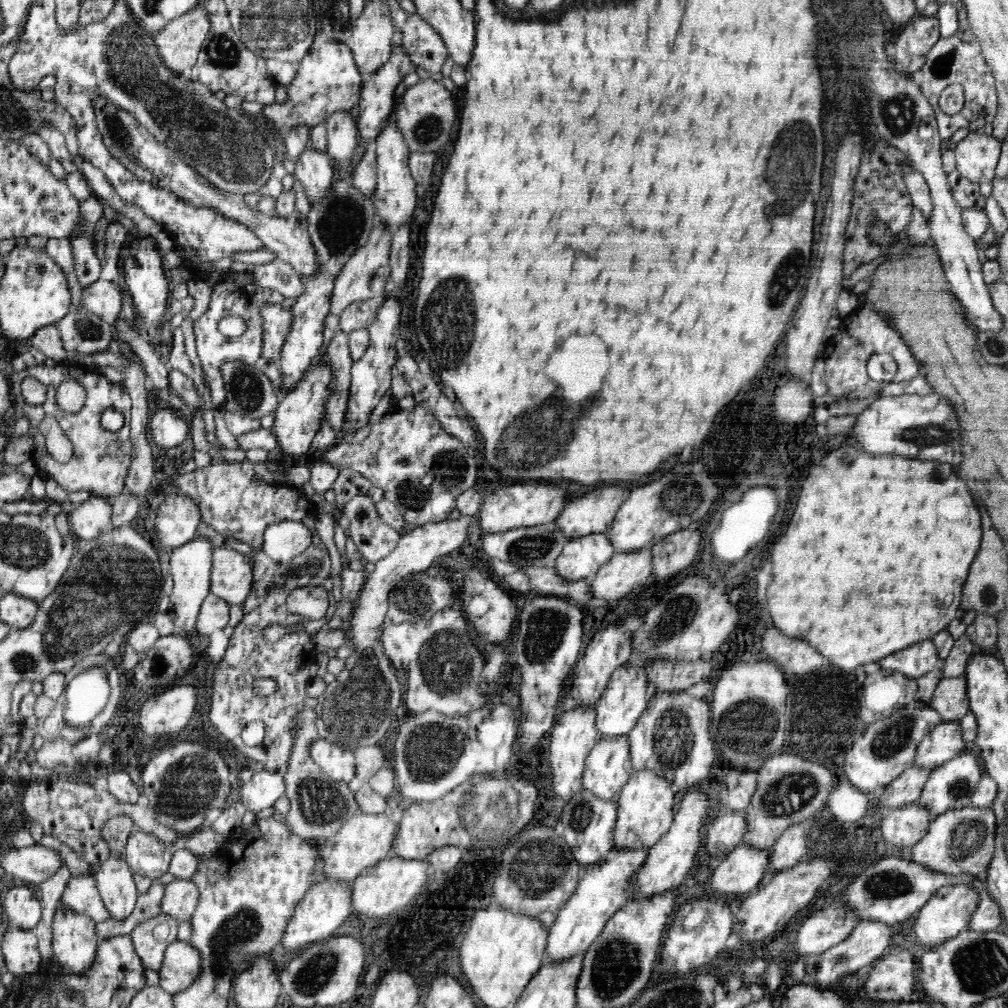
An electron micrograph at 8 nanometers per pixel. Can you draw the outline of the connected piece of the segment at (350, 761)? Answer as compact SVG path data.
M318 738L311 742L309 755L323 770L327 770L335 781L344 781L350 784L351 787L356 788L358 783L355 776L355 756L353 755L353 751Z

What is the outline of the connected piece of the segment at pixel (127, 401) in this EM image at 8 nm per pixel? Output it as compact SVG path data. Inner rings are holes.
M59 362L54 367L49 368L42 364L26 368L22 372L15 372L10 375L9 383L11 392L14 394L17 407L30 422L30 431L33 431L34 450L32 460L36 468L43 474L48 474L66 492L76 492L86 490L96 497L107 497L110 500L120 495L125 490L125 478L131 463L131 406L132 401L129 393L120 383L115 384L110 381L103 372L98 373L91 367L86 367L73 362ZM26 377L34 377L46 385L46 395L48 400L44 404L33 405L27 403L21 393L21 382ZM73 380L79 382L84 388L87 397L84 406L75 413L69 413L56 403L56 392L62 382ZM104 410L118 410L124 414L124 424L119 430L112 432L102 427L100 417ZM46 414L51 414L59 422L60 428L72 442L73 454L66 463L60 463L46 451L46 439L42 433L37 431L37 426Z

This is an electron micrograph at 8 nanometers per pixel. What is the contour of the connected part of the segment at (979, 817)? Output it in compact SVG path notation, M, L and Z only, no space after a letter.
M962 807L932 818L928 832L912 846L912 861L944 874L974 876L986 872L994 854L996 819L992 808Z

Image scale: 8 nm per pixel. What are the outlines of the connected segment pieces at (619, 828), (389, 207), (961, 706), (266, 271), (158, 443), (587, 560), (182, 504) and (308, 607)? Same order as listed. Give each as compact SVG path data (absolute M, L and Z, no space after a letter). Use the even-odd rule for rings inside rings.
M650 770L633 771L616 798L617 822L614 830L616 849L646 849L654 846L674 822L672 785Z
M392 118L386 129L380 132L375 140L377 156L377 186L374 192L374 209L376 216L382 220L388 228L399 227L401 224L408 223L412 219L412 212L416 208L418 197L416 195L417 183L412 177L408 166L409 150L404 135L400 133Z
M965 674L940 679L933 692L930 705L944 721L955 721L966 716L970 705Z
M279 259L256 265L258 266L253 272L253 285L279 292L284 299L297 299L302 294L304 286L301 276L292 265L283 264Z
M162 406L149 420L151 442L155 448L176 448L188 436L188 423L186 418L169 406Z
M592 534L569 540L554 567L557 576L564 577L566 582L591 580L614 554L608 534Z
M168 495L157 512L156 535L163 548L179 549L198 536L201 513L192 497Z
M323 587L294 588L286 600L287 611L304 620L318 620L328 610L330 593Z

